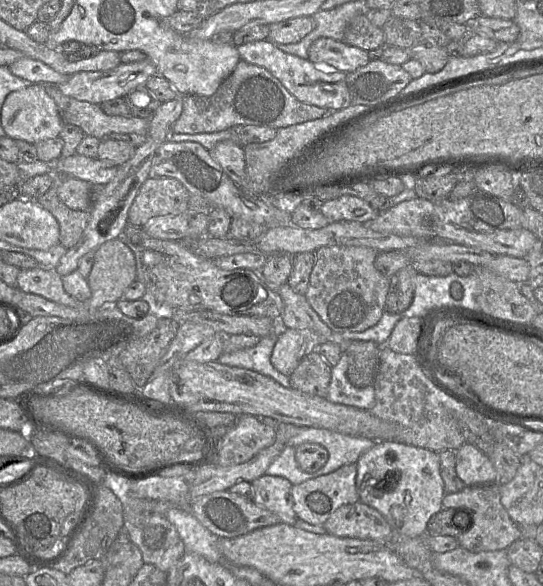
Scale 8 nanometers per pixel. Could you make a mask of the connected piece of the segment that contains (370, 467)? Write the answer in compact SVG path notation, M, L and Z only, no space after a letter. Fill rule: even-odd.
M376 441L371 449L359 457L356 465L356 487L359 501L379 511L395 533L408 537L424 537L427 533L427 524L430 518L443 509L442 500L445 490L440 474L439 453L398 441ZM387 473L388 475L393 474L390 481L391 488L383 490L381 488L382 480Z

